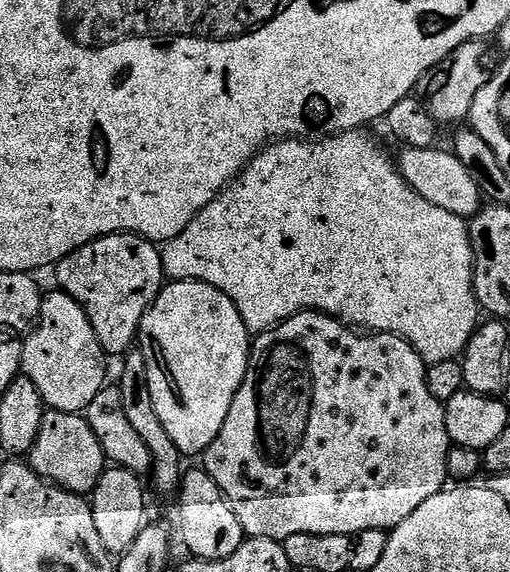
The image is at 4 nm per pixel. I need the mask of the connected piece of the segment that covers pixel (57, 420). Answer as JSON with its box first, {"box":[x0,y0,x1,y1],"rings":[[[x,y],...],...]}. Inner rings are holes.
{"box":[26,409,106,495],"rings":[[[48,409],[45,412],[42,427],[38,427],[38,439],[34,439],[34,447],[29,451],[26,461],[43,481],[47,481],[50,485],[57,485],[59,489],[81,495],[91,494],[106,468],[102,443],[98,443],[98,435],[94,435],[94,427],[90,427],[87,416],[57,409]]]}

